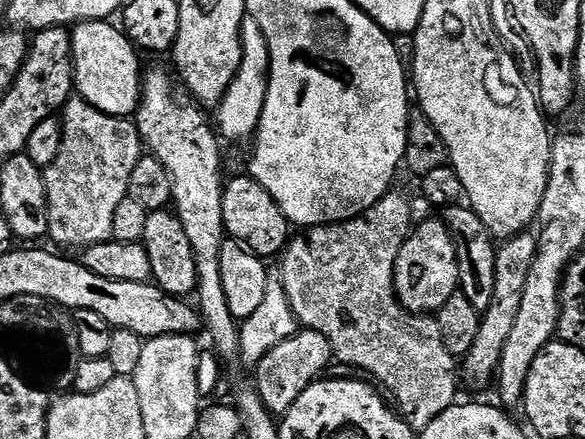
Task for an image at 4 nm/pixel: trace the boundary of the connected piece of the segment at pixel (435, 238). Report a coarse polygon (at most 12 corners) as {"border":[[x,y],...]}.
{"border":[[428,219],[396,254],[400,306],[435,313],[457,294],[454,240]]}

